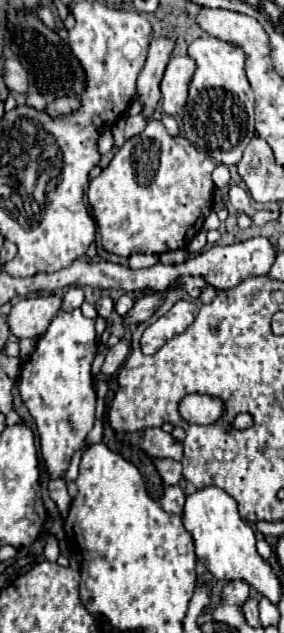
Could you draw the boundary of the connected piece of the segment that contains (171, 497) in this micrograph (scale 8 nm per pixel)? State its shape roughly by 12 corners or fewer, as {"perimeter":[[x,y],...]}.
{"perimeter":[[178,485],[166,487],[164,511],[182,517],[186,495]]}

